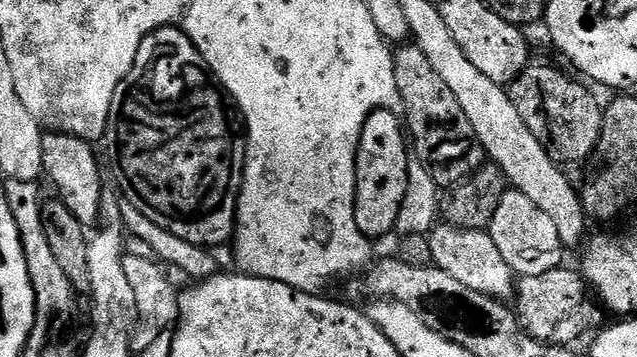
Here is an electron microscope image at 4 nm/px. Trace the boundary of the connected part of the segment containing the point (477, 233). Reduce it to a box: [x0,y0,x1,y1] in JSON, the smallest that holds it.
[429,223,517,299]

